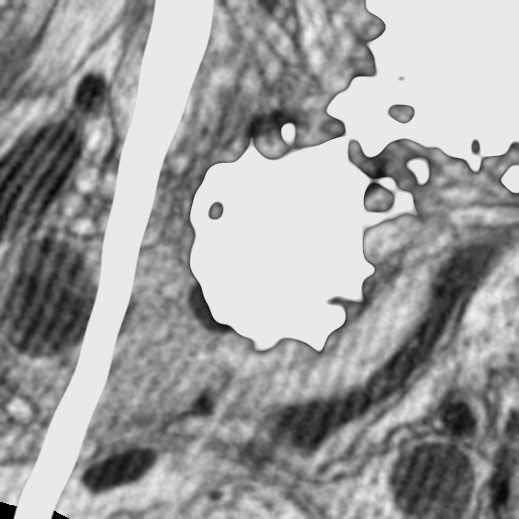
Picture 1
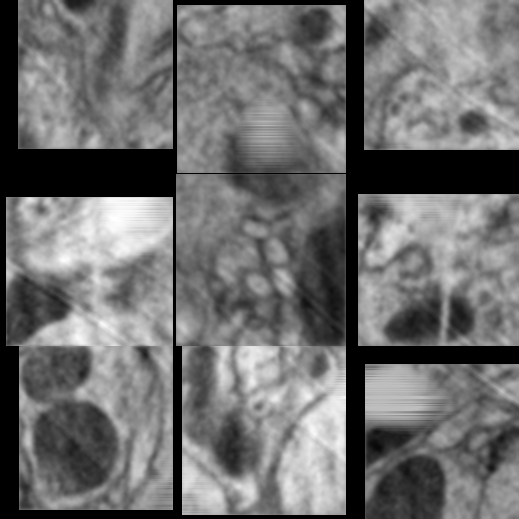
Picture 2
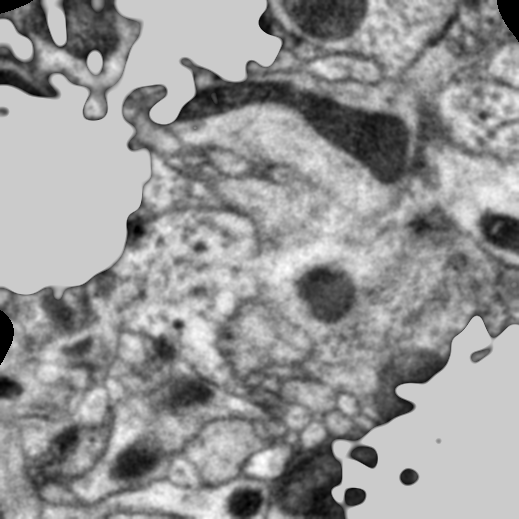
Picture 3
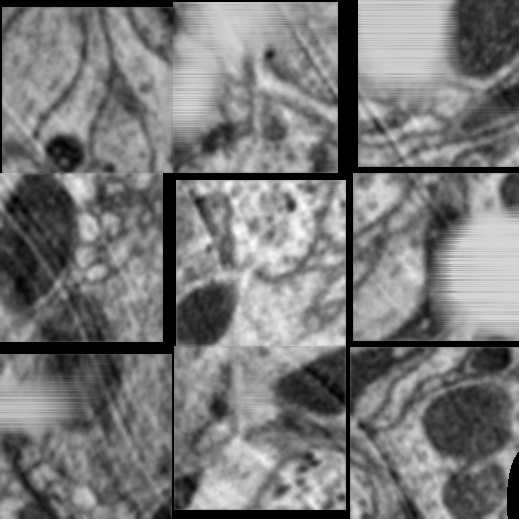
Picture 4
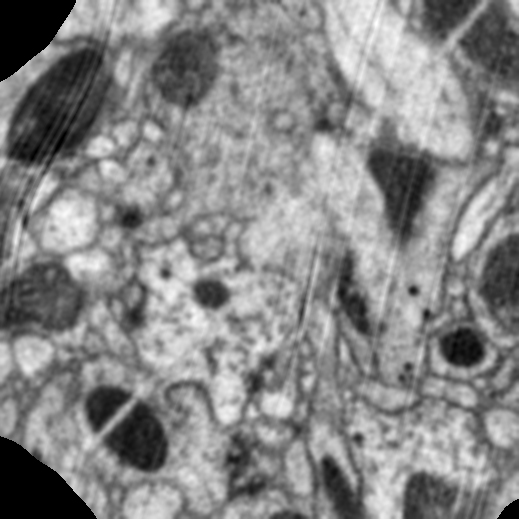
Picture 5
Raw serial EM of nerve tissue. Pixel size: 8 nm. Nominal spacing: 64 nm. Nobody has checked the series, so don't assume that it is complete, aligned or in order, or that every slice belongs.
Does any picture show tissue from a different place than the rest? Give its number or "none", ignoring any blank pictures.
none

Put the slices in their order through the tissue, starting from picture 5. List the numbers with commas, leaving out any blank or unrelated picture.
5, 2, 3, 4, 1

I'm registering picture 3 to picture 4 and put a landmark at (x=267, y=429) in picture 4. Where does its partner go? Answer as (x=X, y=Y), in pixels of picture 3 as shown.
(x=431, y=174)

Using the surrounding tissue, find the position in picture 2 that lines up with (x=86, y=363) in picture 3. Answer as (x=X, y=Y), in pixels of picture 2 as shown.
(x=471, y=315)

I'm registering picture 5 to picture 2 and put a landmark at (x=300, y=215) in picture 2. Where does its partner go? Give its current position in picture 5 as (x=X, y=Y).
(x=136, y=85)

